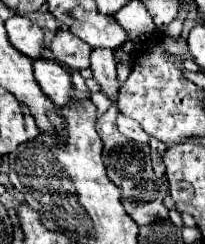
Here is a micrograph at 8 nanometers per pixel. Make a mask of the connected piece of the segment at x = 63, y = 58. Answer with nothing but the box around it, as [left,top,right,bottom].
[50,31,90,71]

